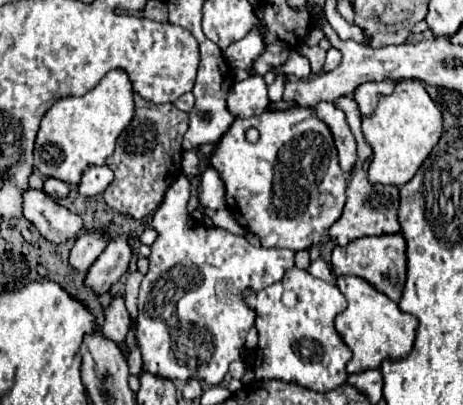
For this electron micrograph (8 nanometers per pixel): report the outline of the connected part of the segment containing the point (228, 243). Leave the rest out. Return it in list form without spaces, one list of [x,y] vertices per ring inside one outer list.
[[[179,175],[167,189],[163,203],[153,215],[153,229],[159,233],[151,245],[149,271],[139,289],[139,317],[137,317],[137,341],[143,357],[143,369],[167,377],[167,379],[199,379],[209,385],[223,381],[231,361],[243,357],[245,335],[253,327],[255,313],[245,305],[241,291],[245,287],[263,289],[279,281],[287,269],[293,267],[295,253],[291,249],[267,249],[255,247],[245,237],[233,235],[221,227],[197,225],[187,215],[189,203],[189,179]]]

